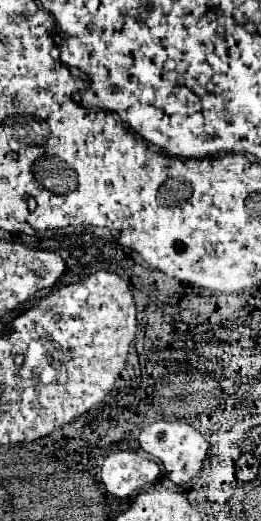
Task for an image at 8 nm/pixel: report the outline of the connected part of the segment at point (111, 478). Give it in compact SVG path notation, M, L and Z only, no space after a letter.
M117 451L105 457L101 479L109 495L119 499L131 497L161 475L161 467L147 457L133 451Z

